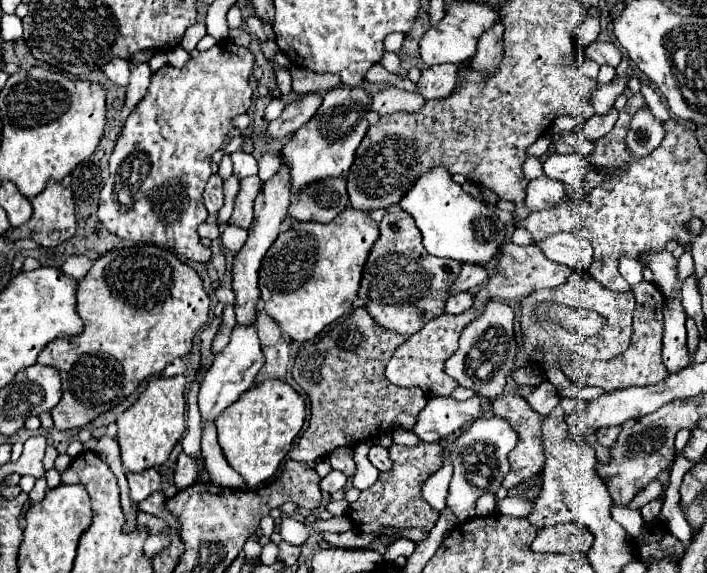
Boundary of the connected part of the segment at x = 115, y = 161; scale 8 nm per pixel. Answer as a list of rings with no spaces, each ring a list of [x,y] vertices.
[[[218,42],[198,58],[190,58],[182,68],[164,66],[152,76],[152,84],[144,100],[128,116],[122,134],[110,156],[110,176],[100,192],[98,218],[118,238],[132,242],[152,242],[182,254],[188,260],[208,262],[210,248],[200,244],[196,234],[198,224],[208,216],[202,202],[204,186],[212,174],[210,158],[220,148],[224,136],[234,130],[232,118],[246,114],[252,106],[250,74],[254,68],[254,54],[236,46],[234,42]]]

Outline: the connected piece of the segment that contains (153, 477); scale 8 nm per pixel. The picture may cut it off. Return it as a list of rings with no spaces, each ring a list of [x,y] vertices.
[[[148,468],[140,474],[126,474],[128,476],[128,486],[130,486],[130,498],[138,504],[142,500],[146,500],[152,492],[160,490],[160,474],[154,468]]]

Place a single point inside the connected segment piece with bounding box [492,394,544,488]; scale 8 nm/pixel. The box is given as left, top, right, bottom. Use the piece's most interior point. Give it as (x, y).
(526, 459)

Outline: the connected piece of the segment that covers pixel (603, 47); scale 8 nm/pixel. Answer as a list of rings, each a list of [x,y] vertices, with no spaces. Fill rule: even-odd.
[[[592,42],[586,48],[586,56],[592,58],[596,64],[610,64],[618,66],[622,60],[622,52],[612,44],[612,42]]]

